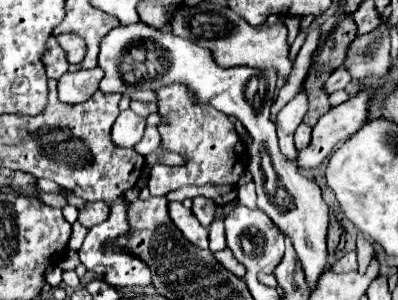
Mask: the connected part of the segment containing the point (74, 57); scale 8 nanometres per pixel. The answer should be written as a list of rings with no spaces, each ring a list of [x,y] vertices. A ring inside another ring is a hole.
[[[60,34],[60,36],[56,36],[56,40],[66,50],[70,64],[78,64],[84,58],[84,40],[80,40],[80,36]]]

